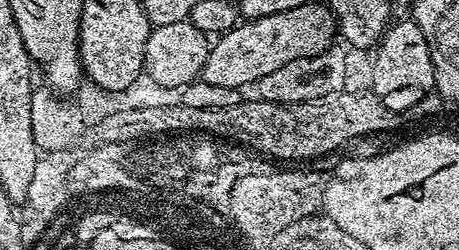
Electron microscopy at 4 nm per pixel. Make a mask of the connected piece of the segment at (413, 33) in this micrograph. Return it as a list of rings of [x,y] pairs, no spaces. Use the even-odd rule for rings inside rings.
[[[417,21],[398,22],[395,26],[393,23],[382,35],[376,53],[378,59],[374,62],[372,90],[377,97],[385,100],[388,110],[409,111],[411,105],[418,101],[419,92],[430,92],[435,89],[434,65],[430,59],[430,39]],[[393,94],[398,94],[398,98],[390,98]]]

